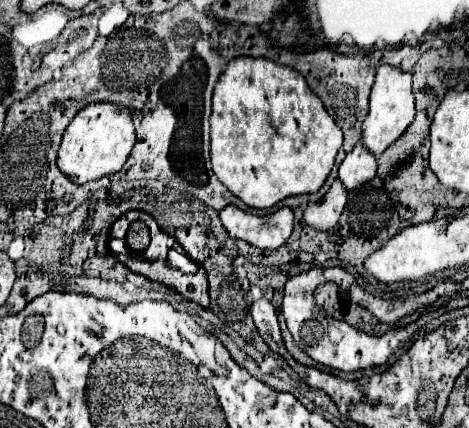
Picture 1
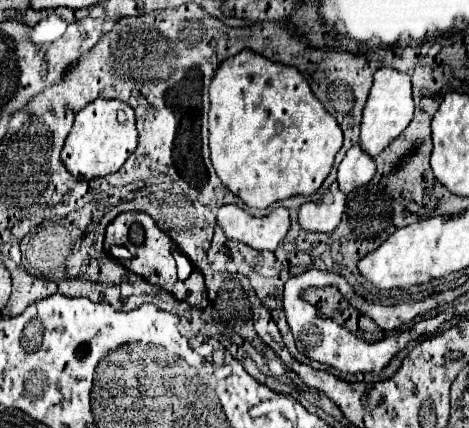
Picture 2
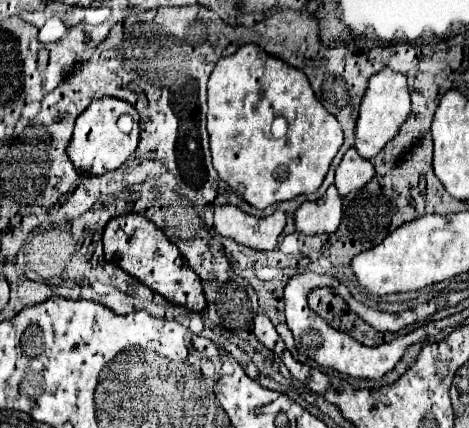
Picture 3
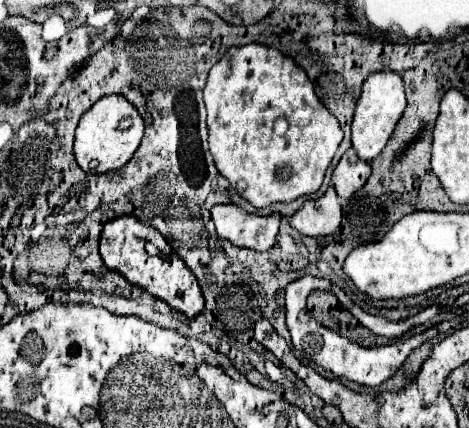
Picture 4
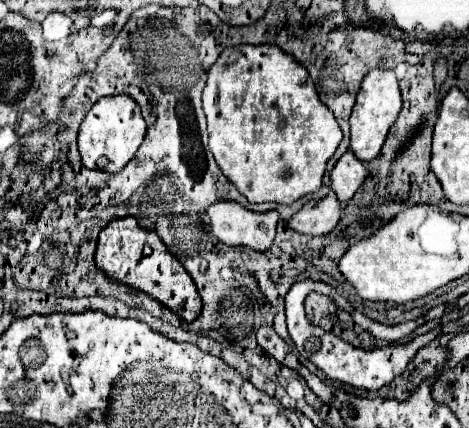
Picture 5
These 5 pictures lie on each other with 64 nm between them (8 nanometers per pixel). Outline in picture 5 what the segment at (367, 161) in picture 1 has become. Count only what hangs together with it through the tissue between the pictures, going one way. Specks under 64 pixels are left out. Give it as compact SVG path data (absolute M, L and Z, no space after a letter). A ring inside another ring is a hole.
M350 150L336 162L334 170L330 172L330 188L336 192L340 202L348 202L356 190L366 180L368 170L366 164L360 162Z

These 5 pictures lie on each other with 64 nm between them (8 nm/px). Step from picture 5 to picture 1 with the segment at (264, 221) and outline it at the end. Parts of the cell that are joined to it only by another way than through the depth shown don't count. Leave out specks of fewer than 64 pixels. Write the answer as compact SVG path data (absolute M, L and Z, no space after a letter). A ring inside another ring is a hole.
M226 206L220 220L232 238L240 238L262 250L274 250L286 244L294 230L292 208L280 208L270 216L252 216L236 206Z

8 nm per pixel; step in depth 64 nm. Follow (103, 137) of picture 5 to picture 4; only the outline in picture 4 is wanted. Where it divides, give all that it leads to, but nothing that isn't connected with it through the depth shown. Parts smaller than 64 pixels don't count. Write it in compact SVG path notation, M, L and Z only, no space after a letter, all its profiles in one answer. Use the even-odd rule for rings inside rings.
M120 94L104 96L88 112L84 112L78 122L76 138L74 138L76 162L84 172L106 174L112 170L120 170L134 156L136 148L140 146L142 136L144 136L144 122L138 110ZM122 118L132 118L132 126L128 130L118 128L118 122Z

